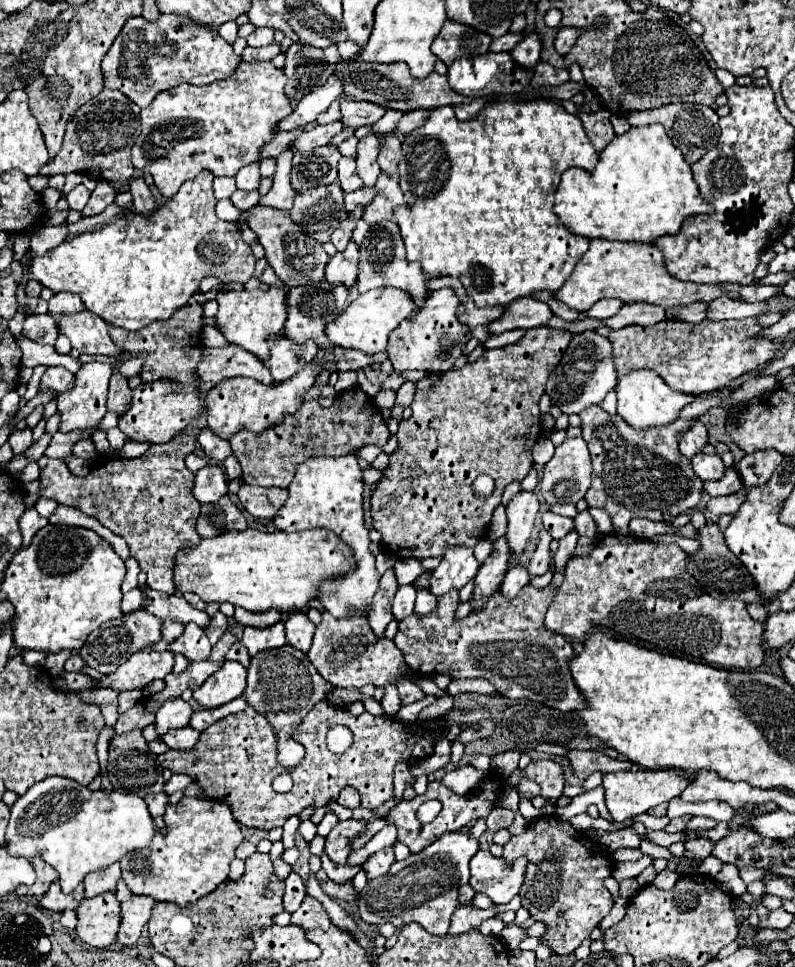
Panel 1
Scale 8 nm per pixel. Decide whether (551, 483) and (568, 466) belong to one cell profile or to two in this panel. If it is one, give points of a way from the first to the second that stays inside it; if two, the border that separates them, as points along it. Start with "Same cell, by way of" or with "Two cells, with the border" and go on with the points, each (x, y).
Same cell, by way of (558, 473)

